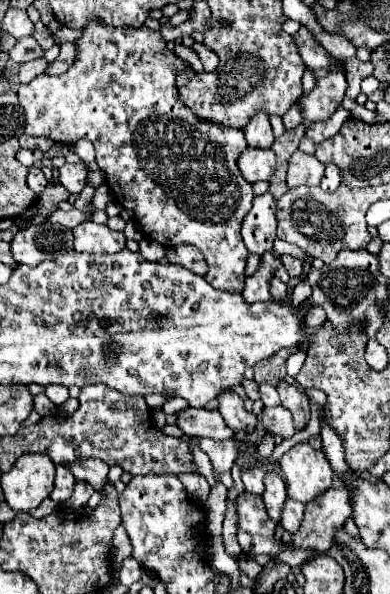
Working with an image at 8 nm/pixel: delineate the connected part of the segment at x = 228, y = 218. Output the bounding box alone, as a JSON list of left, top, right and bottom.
[17,17,253,293]

